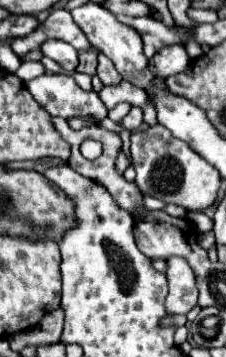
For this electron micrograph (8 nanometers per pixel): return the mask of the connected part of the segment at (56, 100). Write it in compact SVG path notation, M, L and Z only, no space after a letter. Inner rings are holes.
M45 73L26 83L25 87L51 116L61 116L65 120L83 116L103 120L107 116L107 108L99 96L81 89L69 75Z

